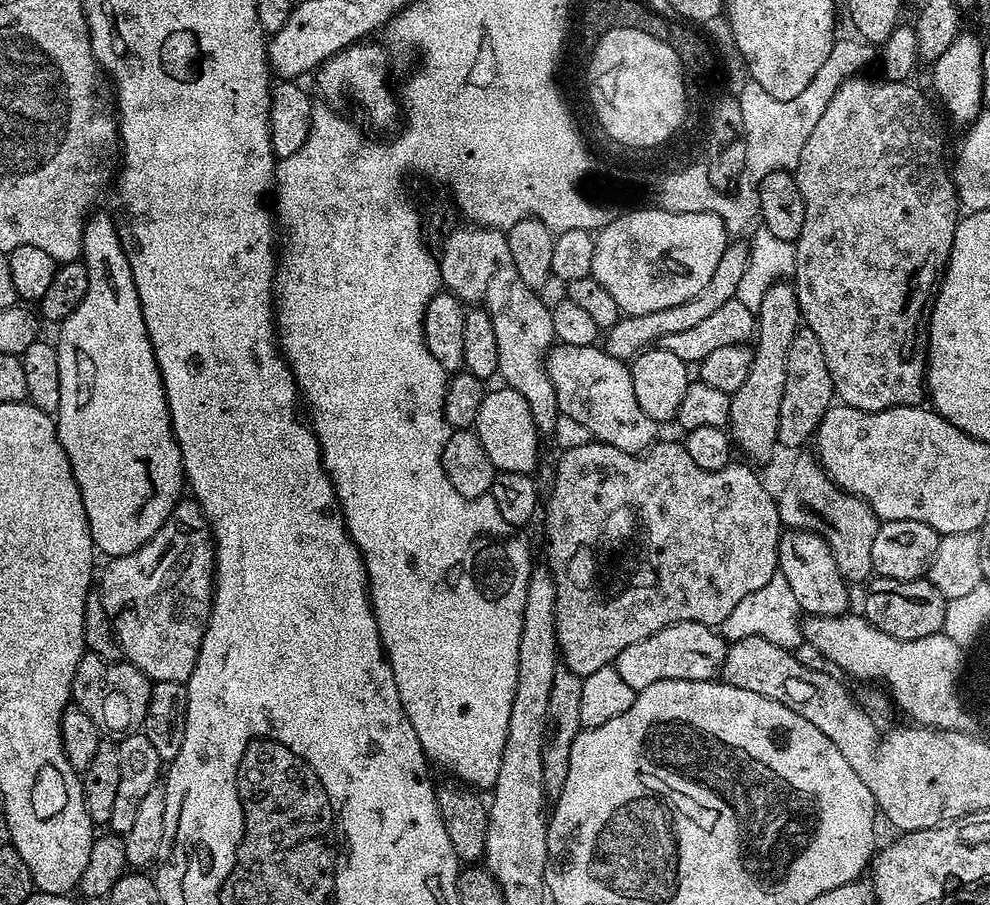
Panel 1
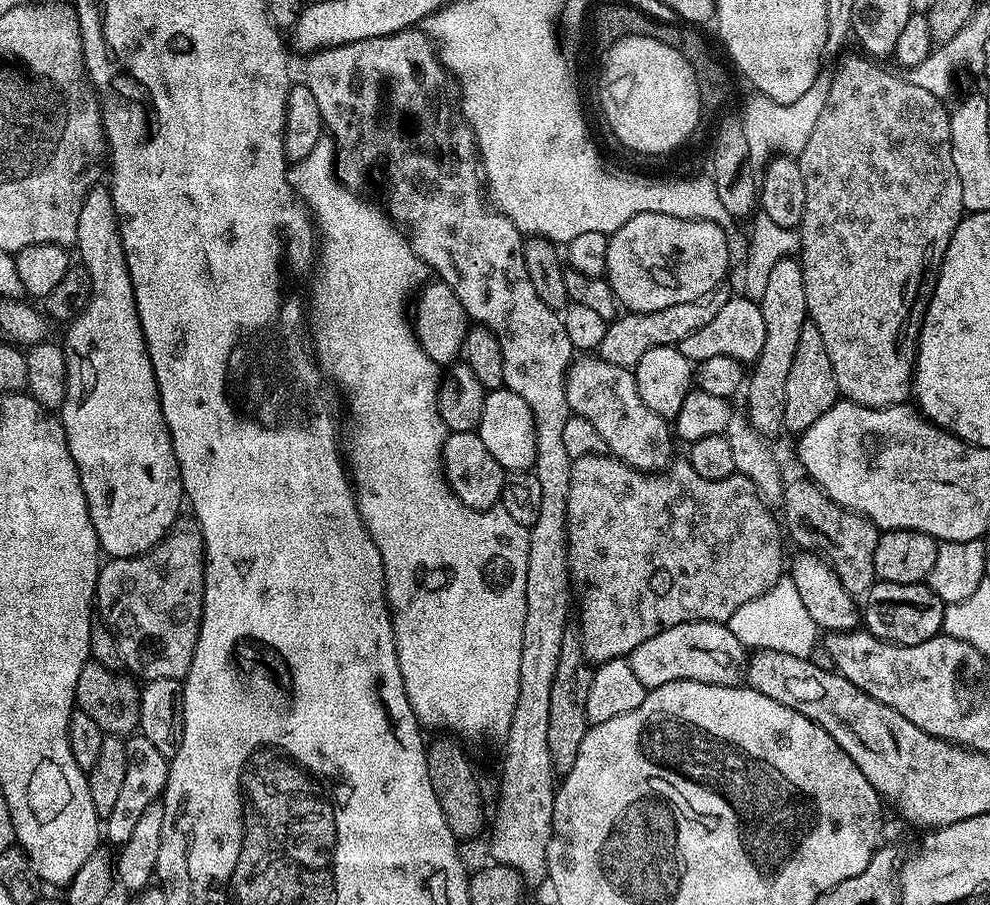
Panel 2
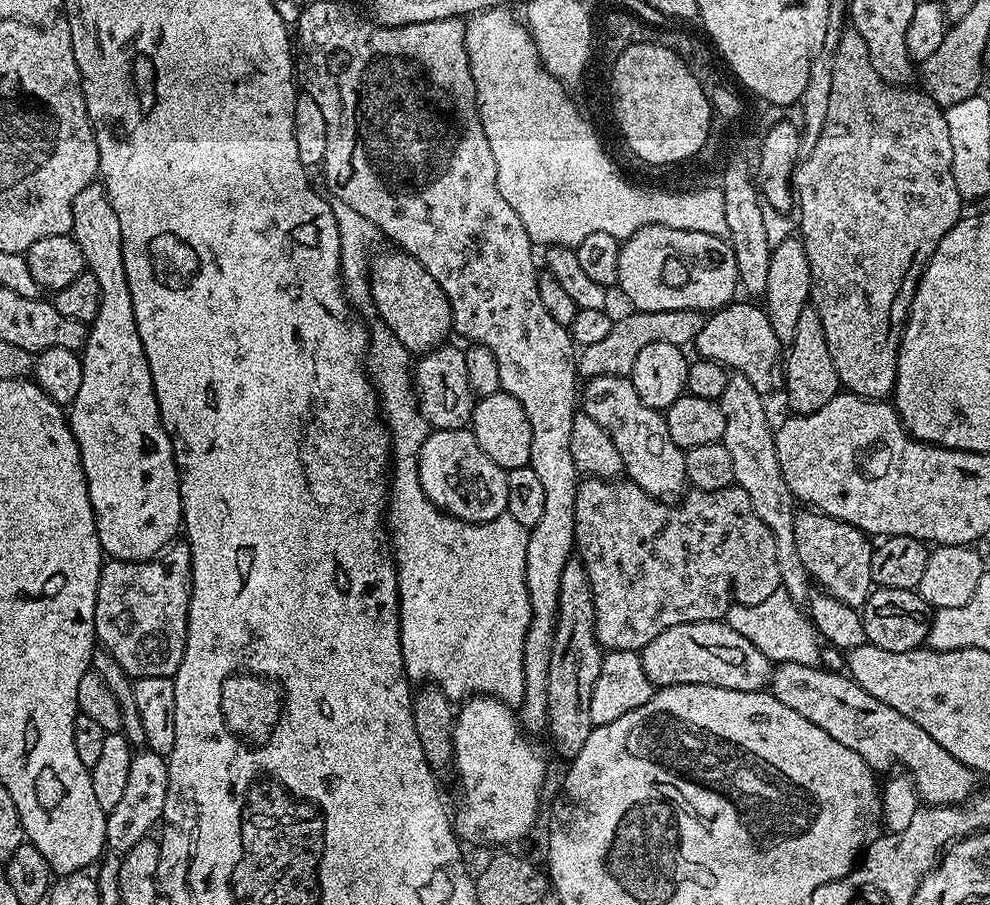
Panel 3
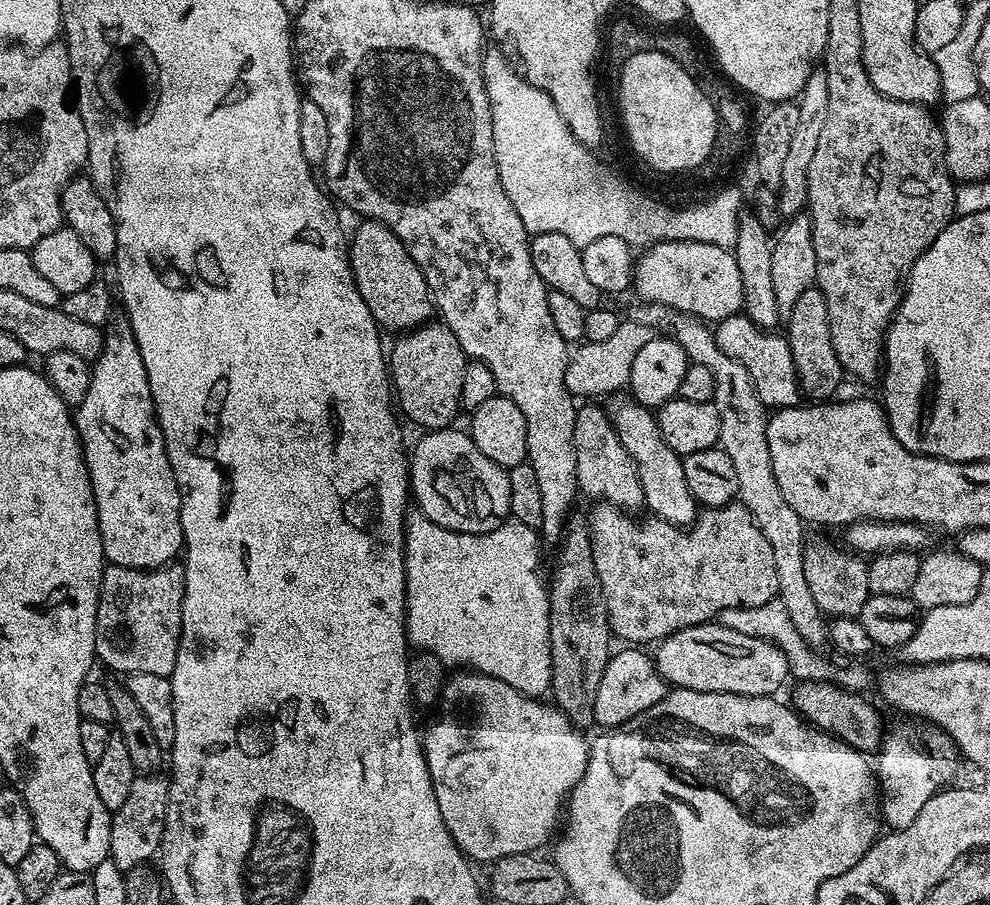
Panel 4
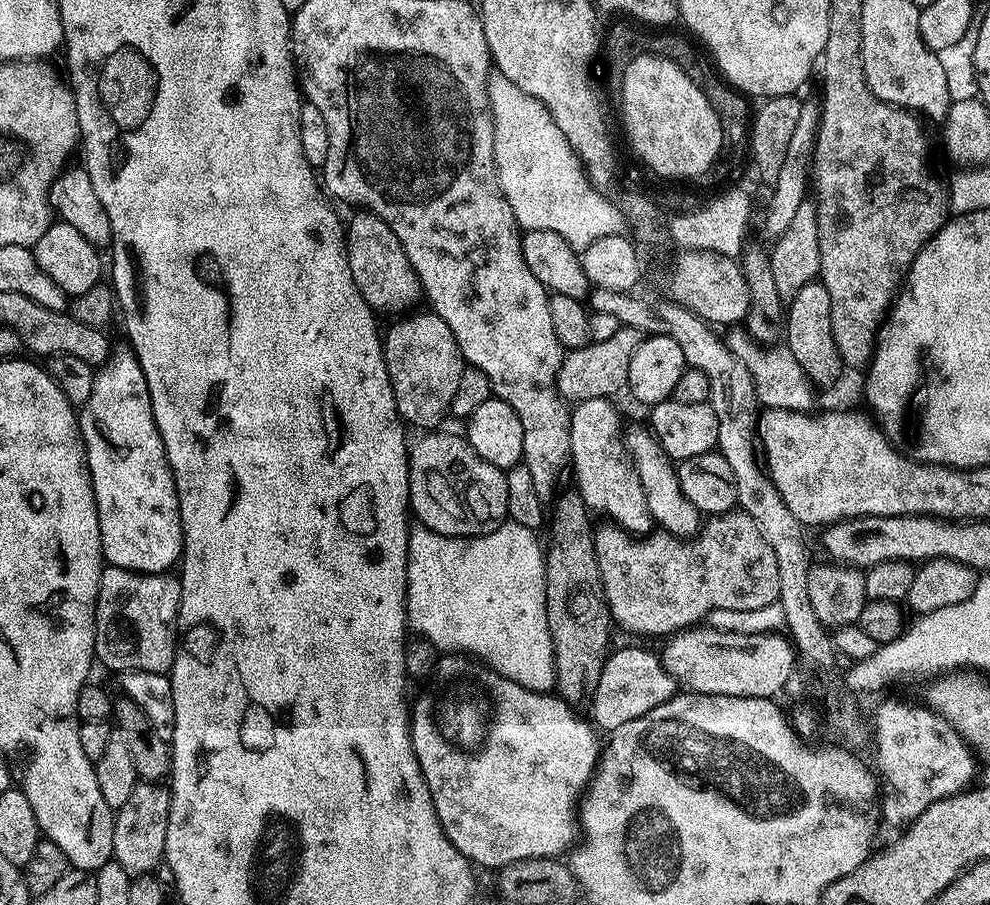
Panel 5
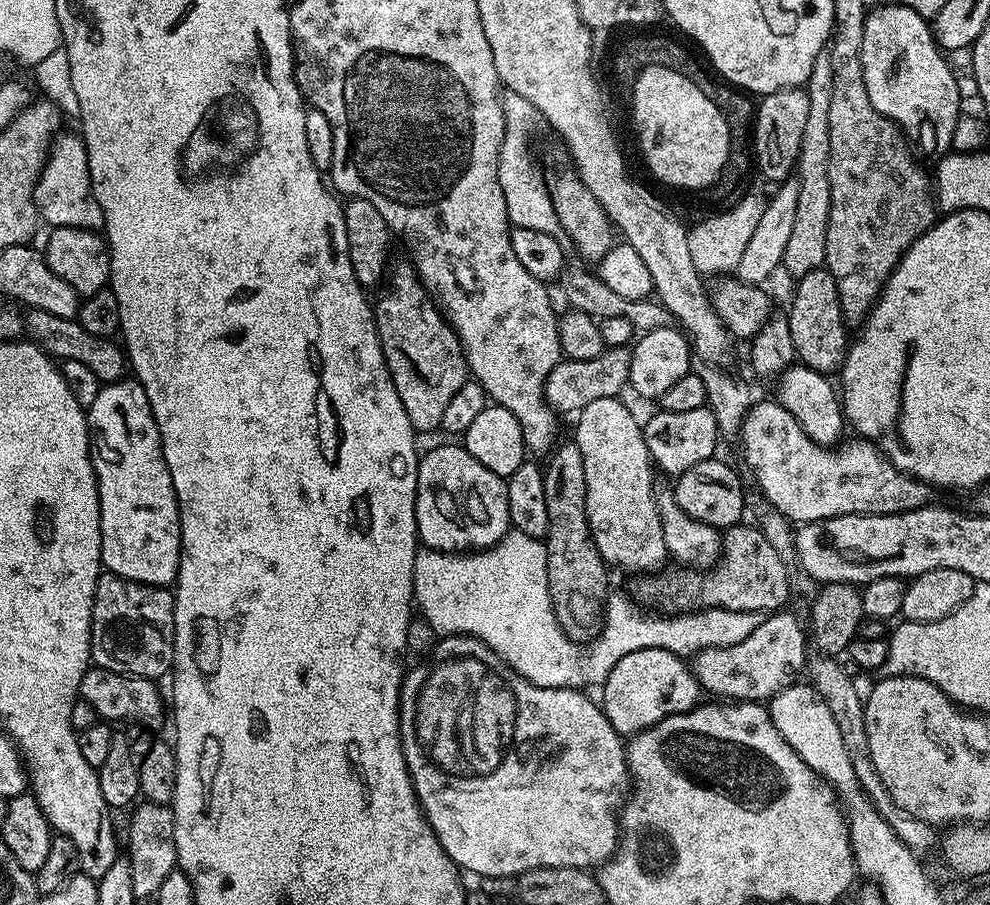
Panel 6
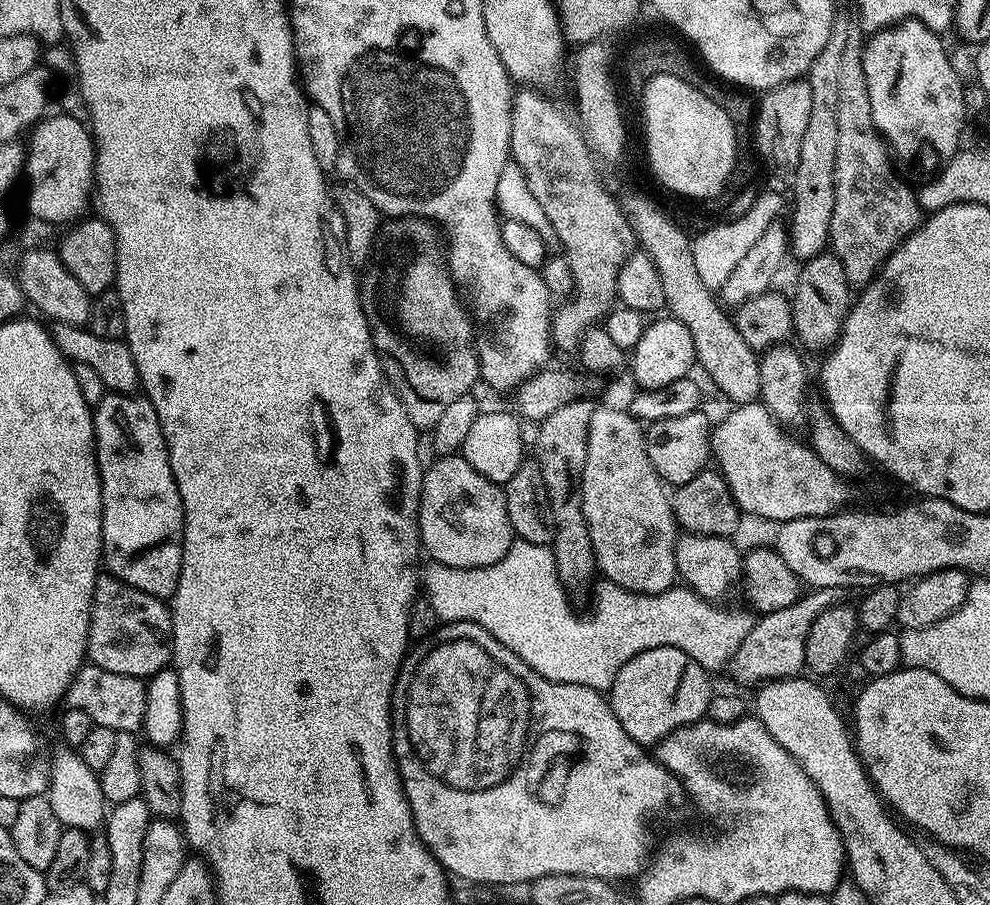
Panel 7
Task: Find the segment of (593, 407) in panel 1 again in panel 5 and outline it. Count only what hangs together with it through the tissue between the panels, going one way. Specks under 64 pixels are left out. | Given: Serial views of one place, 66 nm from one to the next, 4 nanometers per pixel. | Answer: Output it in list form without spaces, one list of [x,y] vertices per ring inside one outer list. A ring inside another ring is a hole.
[[[648,430],[634,433],[631,431],[627,435],[626,442],[629,452],[637,464],[639,478],[646,494],[646,506],[650,510],[653,521],[671,536],[695,537],[702,528],[702,514],[696,509],[694,502],[690,502],[690,498],[686,498],[686,494],[682,494],[682,486],[678,482],[676,473],[676,464],[666,454],[666,450],[662,450],[656,437]]]

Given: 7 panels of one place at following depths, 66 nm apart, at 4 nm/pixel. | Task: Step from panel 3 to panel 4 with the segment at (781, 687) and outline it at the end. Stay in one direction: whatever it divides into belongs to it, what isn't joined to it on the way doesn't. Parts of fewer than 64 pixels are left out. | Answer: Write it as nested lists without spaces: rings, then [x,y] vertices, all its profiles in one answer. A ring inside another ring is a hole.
[[[800,680],[797,685],[792,692],[791,703],[809,725],[843,740],[857,752],[872,754],[879,749],[882,743],[880,716],[870,701],[863,700],[863,695],[850,692],[841,688],[839,683],[826,680]]]

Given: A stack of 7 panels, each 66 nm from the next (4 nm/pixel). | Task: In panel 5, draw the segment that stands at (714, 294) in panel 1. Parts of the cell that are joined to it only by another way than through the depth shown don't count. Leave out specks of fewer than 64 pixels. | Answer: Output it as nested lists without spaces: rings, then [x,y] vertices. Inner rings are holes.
[[[622,326],[611,338],[593,340],[585,348],[571,349],[558,370],[556,388],[560,392],[560,397],[565,402],[577,405],[590,398],[609,399],[608,388],[627,389],[630,358],[634,358],[634,350],[639,346],[641,339],[641,333]]]

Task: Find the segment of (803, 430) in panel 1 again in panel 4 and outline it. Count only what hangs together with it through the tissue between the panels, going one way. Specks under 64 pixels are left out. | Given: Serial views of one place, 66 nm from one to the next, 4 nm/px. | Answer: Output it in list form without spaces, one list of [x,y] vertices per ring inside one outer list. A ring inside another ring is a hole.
[[[810,287],[806,294],[798,297],[798,302],[794,302],[794,310],[790,310],[786,317],[786,324],[786,339],[794,358],[796,377],[800,379],[801,393],[812,402],[824,402],[835,397],[832,395],[835,394],[840,379],[845,379],[846,373],[840,367],[838,354],[834,354],[834,342],[830,342],[830,316],[826,314],[826,298],[819,288]]]

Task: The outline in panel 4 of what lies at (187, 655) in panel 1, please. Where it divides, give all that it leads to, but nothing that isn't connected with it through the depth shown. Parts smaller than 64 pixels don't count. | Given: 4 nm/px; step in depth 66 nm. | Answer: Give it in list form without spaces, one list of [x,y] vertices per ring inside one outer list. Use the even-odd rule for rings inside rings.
[[[108,564],[100,583],[100,601],[96,607],[96,655],[99,663],[113,668],[116,674],[158,674],[171,677],[178,654],[182,598],[184,597],[184,569],[180,566],[163,568],[123,568]]]

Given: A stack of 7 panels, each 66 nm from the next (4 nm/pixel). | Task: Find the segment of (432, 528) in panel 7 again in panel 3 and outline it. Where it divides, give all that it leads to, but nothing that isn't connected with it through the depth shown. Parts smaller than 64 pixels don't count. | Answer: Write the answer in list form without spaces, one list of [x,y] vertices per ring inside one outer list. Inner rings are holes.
[[[438,428],[429,431],[422,442],[420,455],[416,457],[420,485],[437,506],[444,509],[455,520],[465,520],[471,524],[490,522],[505,515],[507,471],[499,468],[478,446],[478,438],[467,428]]]

